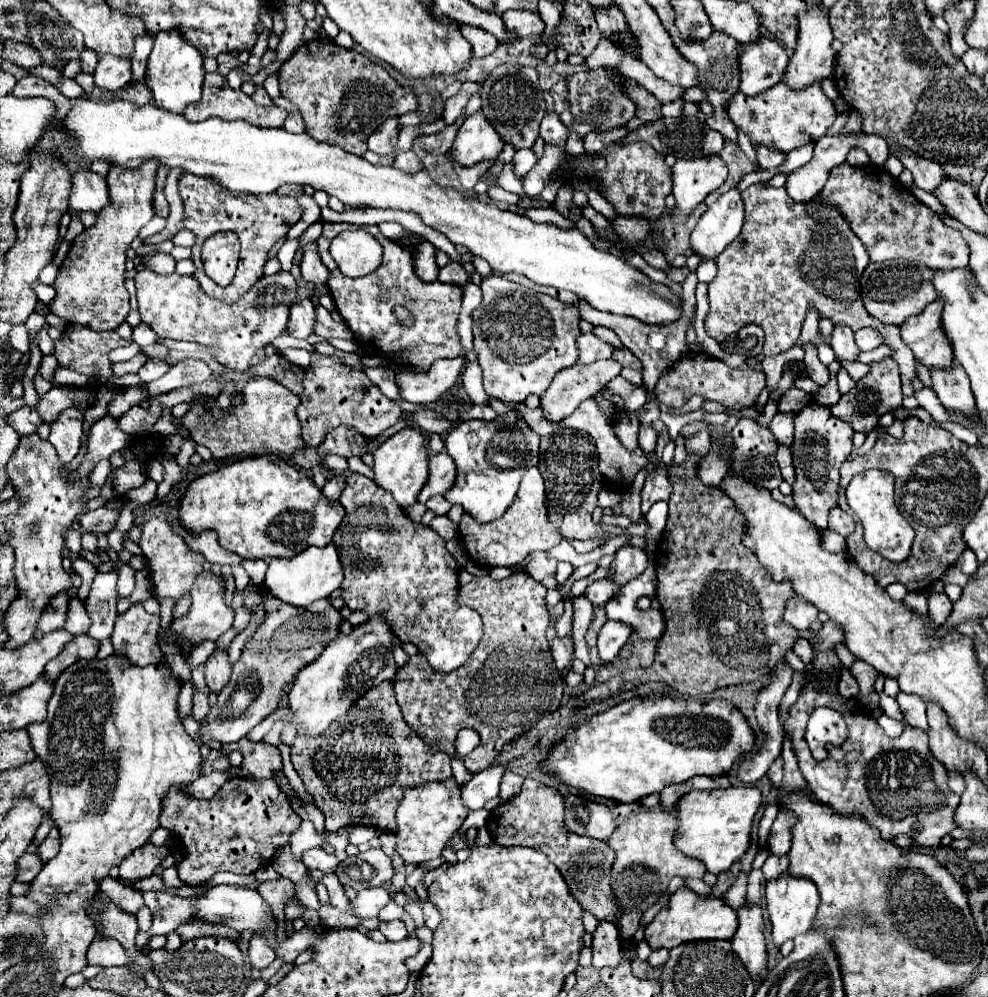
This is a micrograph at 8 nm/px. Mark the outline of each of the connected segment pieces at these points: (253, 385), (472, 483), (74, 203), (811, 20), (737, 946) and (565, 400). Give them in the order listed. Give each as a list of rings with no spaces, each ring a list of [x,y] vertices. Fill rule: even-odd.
[[[261,377],[247,381],[241,405],[221,411],[215,405],[215,399],[195,401],[193,409],[181,419],[181,425],[191,433],[191,439],[197,445],[207,447],[215,459],[261,455],[259,451],[291,457],[295,449],[305,449],[301,439],[301,423],[295,413],[297,407],[299,395],[293,395],[289,389],[281,387],[281,383],[273,383],[273,379]]]
[[[515,405],[493,421],[459,421],[449,431],[445,447],[457,465],[455,487],[445,493],[445,499],[453,505],[463,505],[479,523],[499,519],[505,513],[505,507],[513,503],[525,469],[539,463],[539,435],[519,419]]]
[[[89,167],[73,173],[73,189],[69,197],[71,211],[99,211],[109,203],[109,191],[105,177],[97,175]]]
[[[823,3],[809,5],[805,11],[799,15],[799,39],[793,57],[789,59],[789,69],[785,73],[785,83],[793,89],[801,89],[817,79],[825,79],[833,75],[835,67],[835,49],[831,47],[833,41],[833,31],[829,27],[829,9],[823,7]]]
[[[747,903],[737,909],[739,929],[731,939],[733,951],[739,955],[749,975],[759,981],[763,971],[767,971],[767,947],[765,947],[765,923],[761,917],[761,907],[755,903]]]
[[[601,359],[601,361],[589,363],[589,365],[575,363],[573,367],[561,369],[561,371],[555,375],[555,379],[553,379],[553,383],[551,383],[551,387],[549,387],[549,391],[545,391],[545,395],[541,397],[541,407],[543,407],[543,411],[545,411],[545,417],[547,417],[549,421],[553,421],[553,423],[557,423],[557,421],[565,419],[565,417],[569,417],[585,399],[589,399],[589,397],[593,397],[595,393],[603,391],[605,385],[607,385],[611,379],[615,379],[619,373],[621,373],[621,363],[615,361],[615,359]]]

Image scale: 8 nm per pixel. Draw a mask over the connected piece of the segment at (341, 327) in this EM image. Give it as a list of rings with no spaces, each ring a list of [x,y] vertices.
[[[317,305],[317,323],[315,323],[315,335],[323,337],[325,340],[329,340],[331,338],[353,339],[351,329],[349,329],[344,322],[336,322],[331,319],[329,311],[327,311],[325,307],[321,307],[321,305]]]

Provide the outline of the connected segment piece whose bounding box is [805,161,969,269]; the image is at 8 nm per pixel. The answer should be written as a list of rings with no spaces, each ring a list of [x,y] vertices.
[[[845,161],[831,169],[821,193],[815,195],[805,207],[811,215],[823,207],[839,211],[851,231],[865,245],[871,261],[909,257],[909,261],[923,263],[931,269],[957,269],[969,263],[969,247],[963,235],[945,225],[943,219],[929,207],[921,205],[909,189],[885,171],[885,167],[855,167]]]

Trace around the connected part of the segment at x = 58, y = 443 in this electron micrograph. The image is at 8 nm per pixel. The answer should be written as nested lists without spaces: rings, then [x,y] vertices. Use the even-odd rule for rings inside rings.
[[[76,407],[64,410],[51,423],[49,441],[57,449],[61,463],[69,463],[77,455],[81,433],[83,433],[83,411]]]

